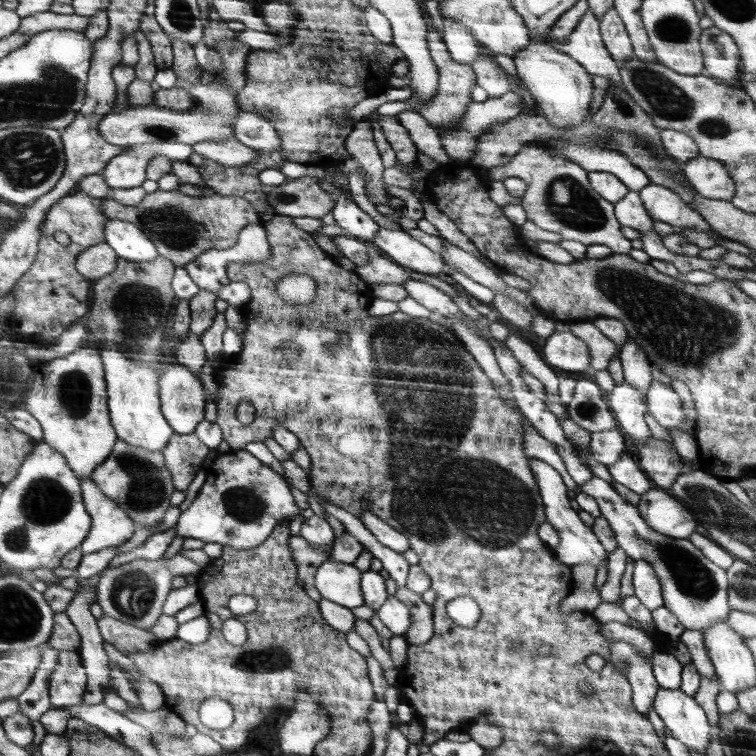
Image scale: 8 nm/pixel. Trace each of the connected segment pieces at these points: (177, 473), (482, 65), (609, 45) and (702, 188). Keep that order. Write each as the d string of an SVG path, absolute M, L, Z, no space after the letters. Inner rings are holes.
M175 432L169 444L162 450L177 490L186 491L194 480L200 464L208 456L208 447L194 432L178 434Z
M478 57L470 65L477 83L490 97L499 97L511 91L507 74L492 59Z
M614 7L606 10L605 16L599 20L599 29L605 47L615 61L621 64L632 56L634 53L632 42L630 42L623 20Z
M698 156L684 165L682 171L695 193L705 198L730 201L736 194L733 178L722 162Z

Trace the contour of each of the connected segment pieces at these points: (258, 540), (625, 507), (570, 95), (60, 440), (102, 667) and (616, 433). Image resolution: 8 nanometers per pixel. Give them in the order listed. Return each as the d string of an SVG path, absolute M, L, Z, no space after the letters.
M238 449L226 452L221 457L216 458L207 468L205 482L196 498L186 510L182 511L175 524L176 537L181 536L183 540L185 538L199 538L205 543L217 542L238 550L253 549L268 540L270 533L277 528L277 525L292 521L301 512L301 508L298 508L295 503L290 482L266 463L263 463L261 459L250 454L250 451Z
M593 474L586 484L578 487L598 503L601 516L608 521L614 532L617 546L632 561L645 560L652 565L660 580L664 607L676 616L685 629L701 632L728 618L732 612L729 602L729 590L732 585L727 569L706 558L700 548L694 546L689 539L655 531L645 521L638 506L622 498L606 480Z
M532 41L520 53L513 56L517 76L531 92L537 110L556 128L582 126L589 115L592 100L592 76L575 59L548 44Z
M80 347L64 358L48 361L42 370L37 370L25 402L26 408L43 424L45 441L65 456L80 480L91 476L119 439L109 415L104 377L99 351Z
M86 585L85 587L82 587L82 590L78 590L77 591L78 594L74 595L74 599L70 602L70 604L68 604L68 606L66 608L66 611L65 611L65 614L68 616L68 618L72 622L72 624L74 624L74 627L76 627L76 631L78 631L78 635L80 635L80 641L81 642L80 642L80 646L78 648L78 653L81 656L82 665L84 666L84 669L85 669L85 672L86 672L86 675L87 675L87 686L85 687L82 702L83 702L84 705L87 705L89 707L101 706L102 705L102 702L104 700L104 690L112 689L114 692L116 692L116 689L113 689L112 686L111 686L111 683L110 683L110 678L111 678L110 666L108 666L108 662L110 660L109 660L109 657L107 656L106 652L104 651L104 641L103 641L102 636L101 636L101 634L99 632L99 627L97 626L97 619L94 618L94 616L90 612L92 601L94 601L94 599L96 599L96 590L97 590L96 587L90 587L89 585Z
M606 430L602 432L592 432L590 440L591 454L596 462L608 466L620 460L626 452L624 438L620 430Z

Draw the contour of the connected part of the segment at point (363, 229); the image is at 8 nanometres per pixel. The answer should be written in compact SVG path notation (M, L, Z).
M344 194L338 198L336 207L332 210L335 225L346 230L346 234L358 237L371 243L380 226L370 215L362 211L355 202Z

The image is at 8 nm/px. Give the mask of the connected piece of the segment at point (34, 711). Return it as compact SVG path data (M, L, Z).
M51 646L43 651L43 662L32 681L30 688L19 697L21 712L31 719L42 720L42 717L53 709L51 701L51 678L54 670L58 668L58 652Z

